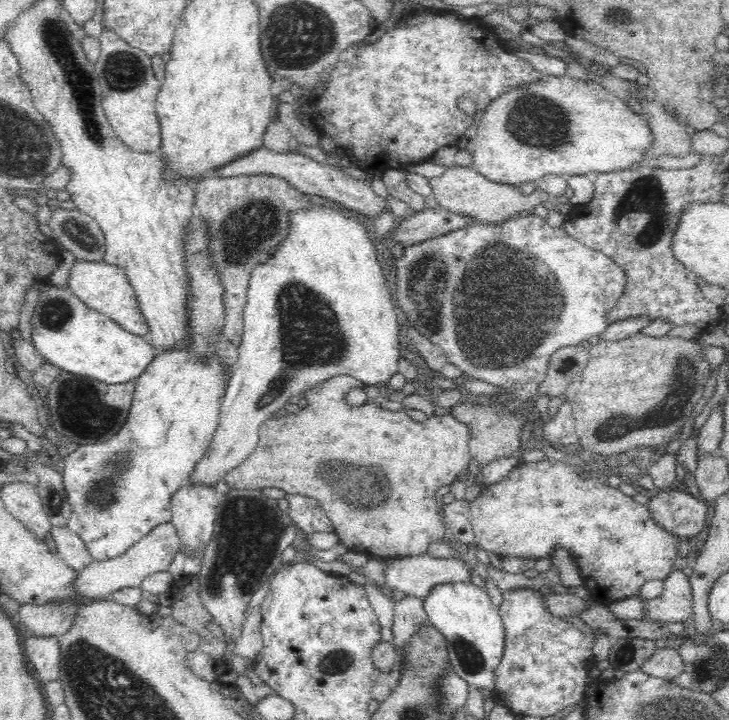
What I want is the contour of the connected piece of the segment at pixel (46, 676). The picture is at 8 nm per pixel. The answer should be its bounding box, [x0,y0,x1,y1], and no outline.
[23,636,60,686]

